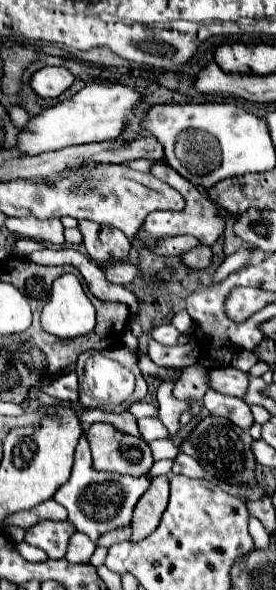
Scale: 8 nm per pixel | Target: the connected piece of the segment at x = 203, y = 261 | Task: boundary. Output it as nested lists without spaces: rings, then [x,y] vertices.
[[[199,244],[199,246],[183,252],[183,254],[181,254],[181,260],[183,260],[185,266],[189,266],[189,268],[193,268],[193,270],[199,270],[199,268],[207,268],[207,266],[209,266],[211,256],[213,256],[211,248]]]

